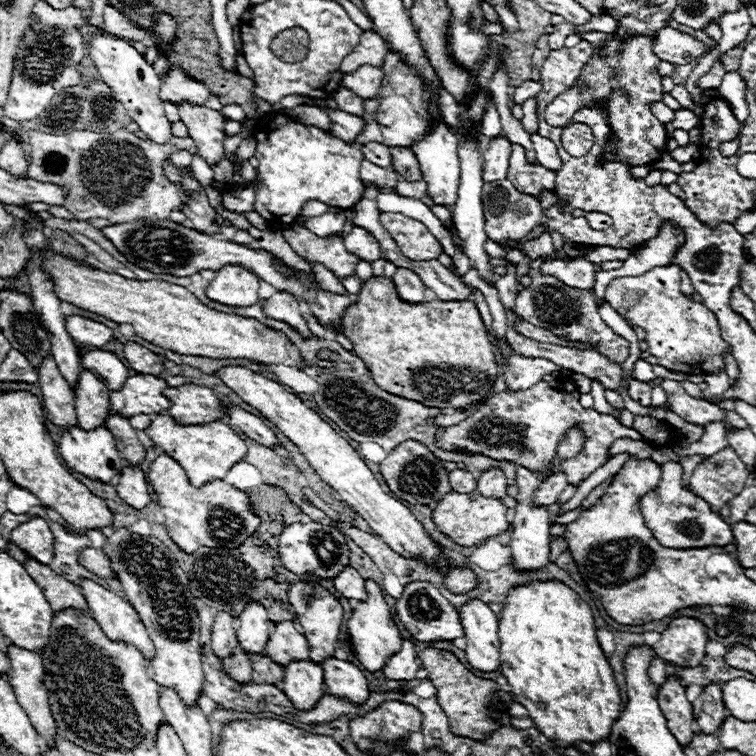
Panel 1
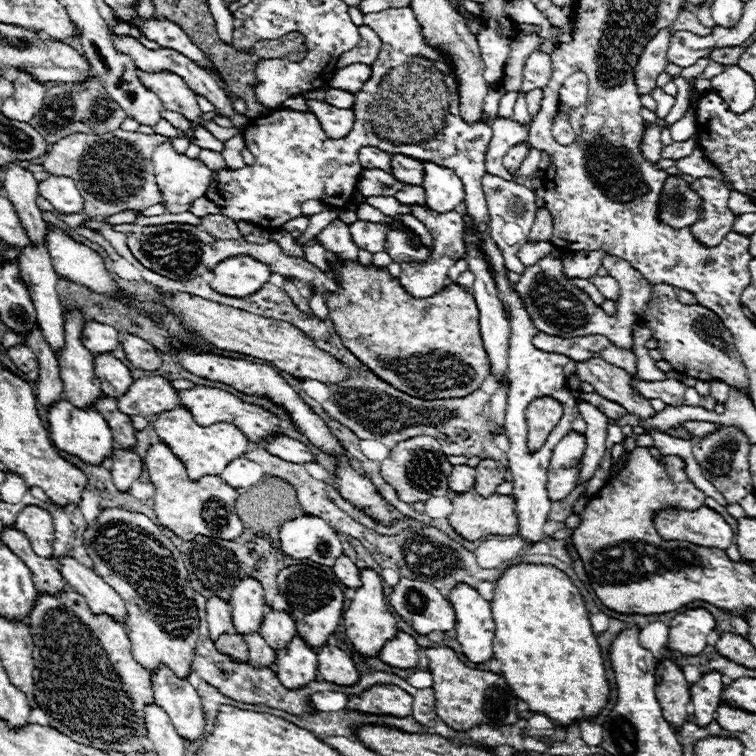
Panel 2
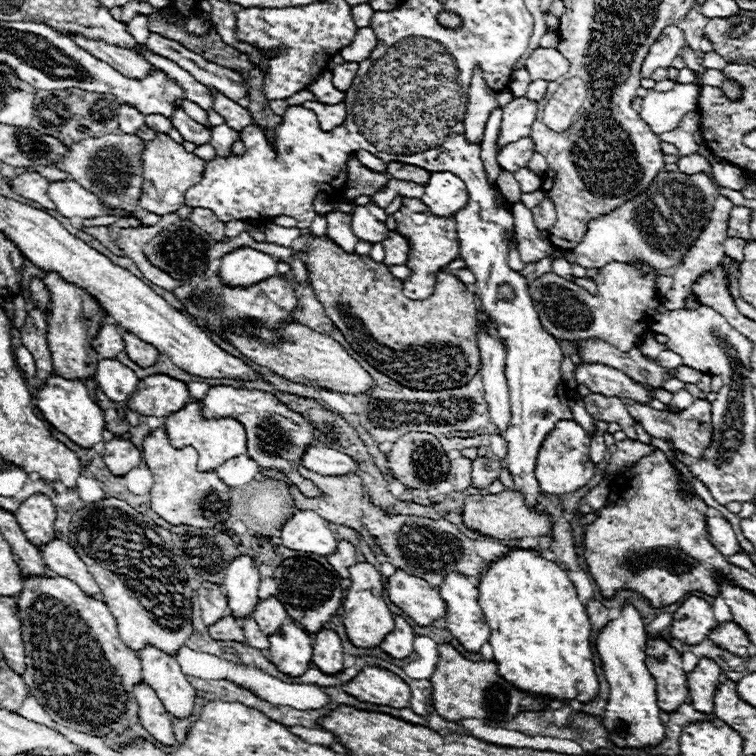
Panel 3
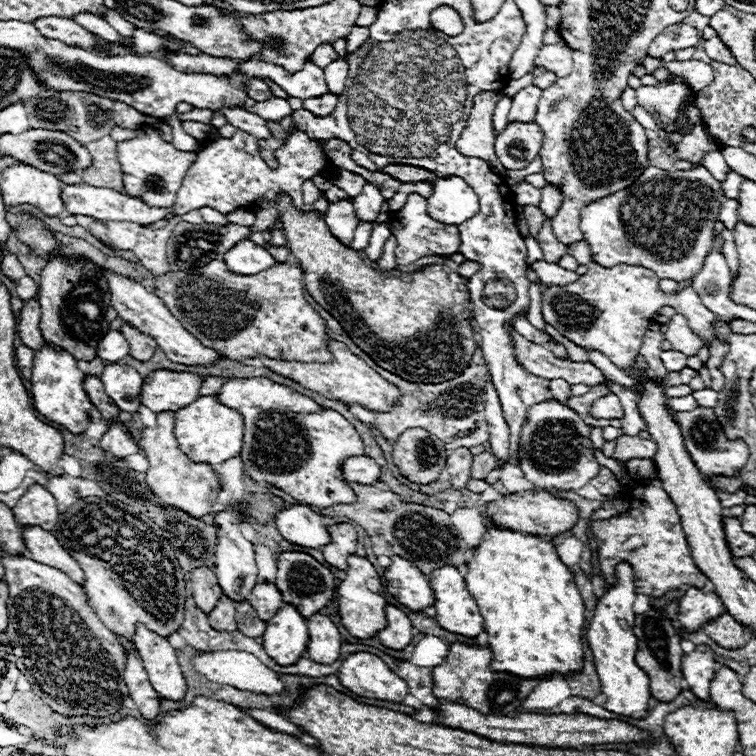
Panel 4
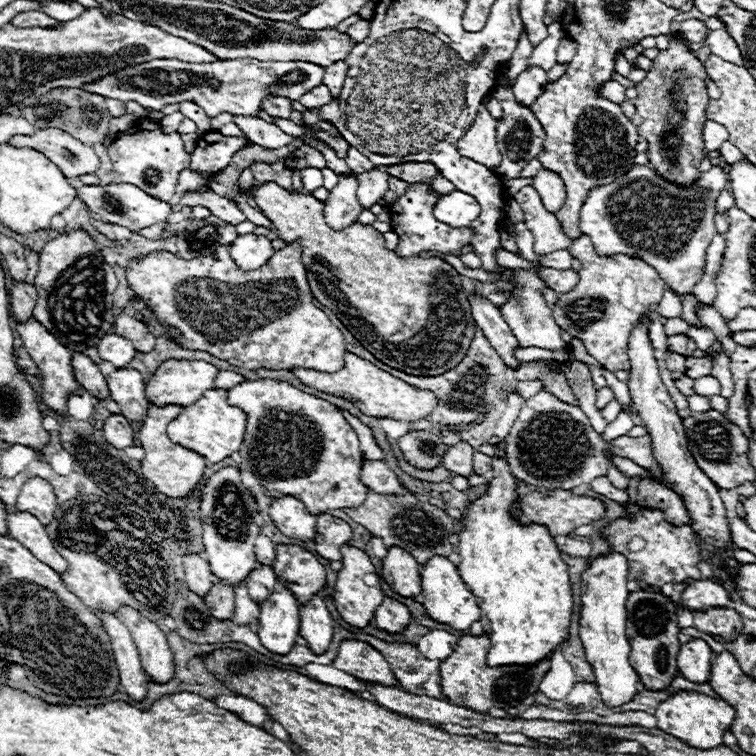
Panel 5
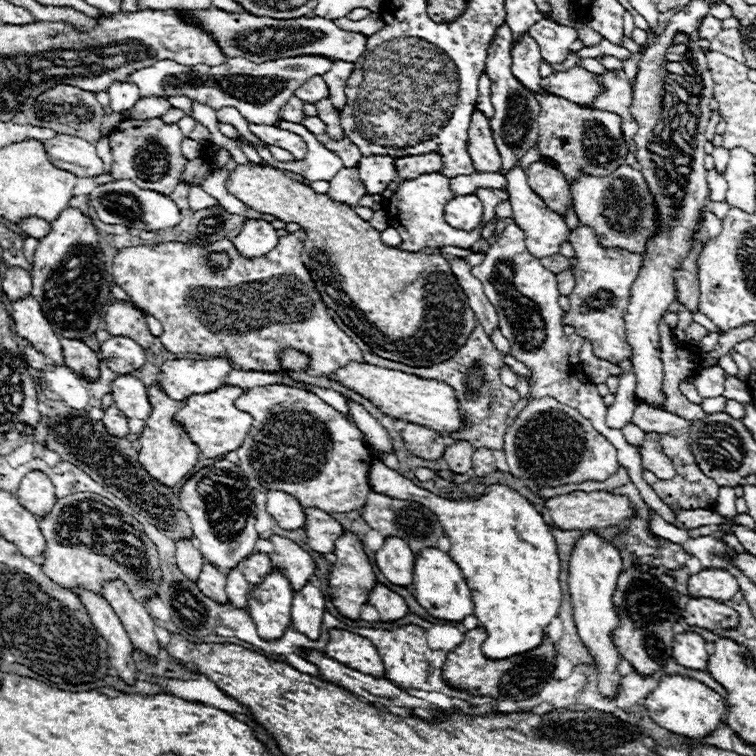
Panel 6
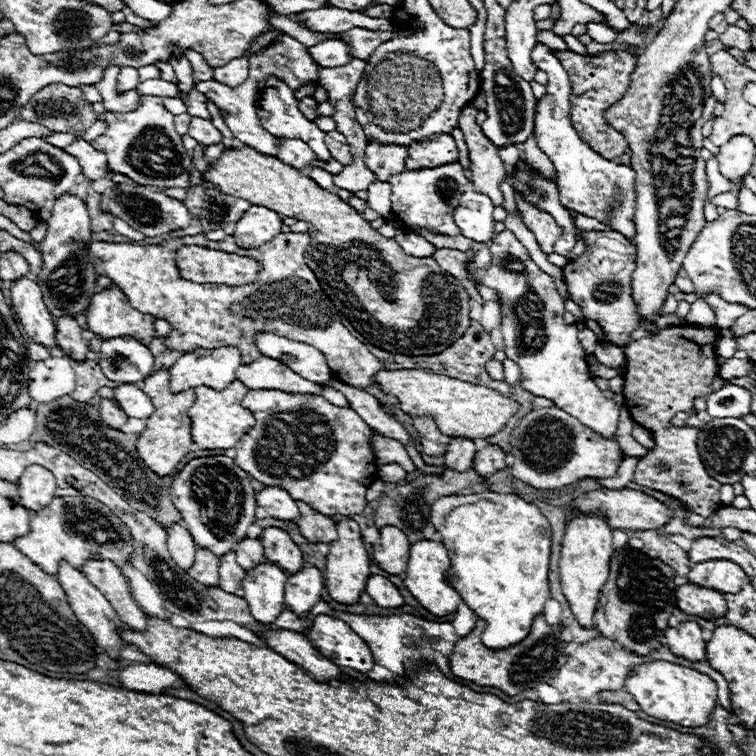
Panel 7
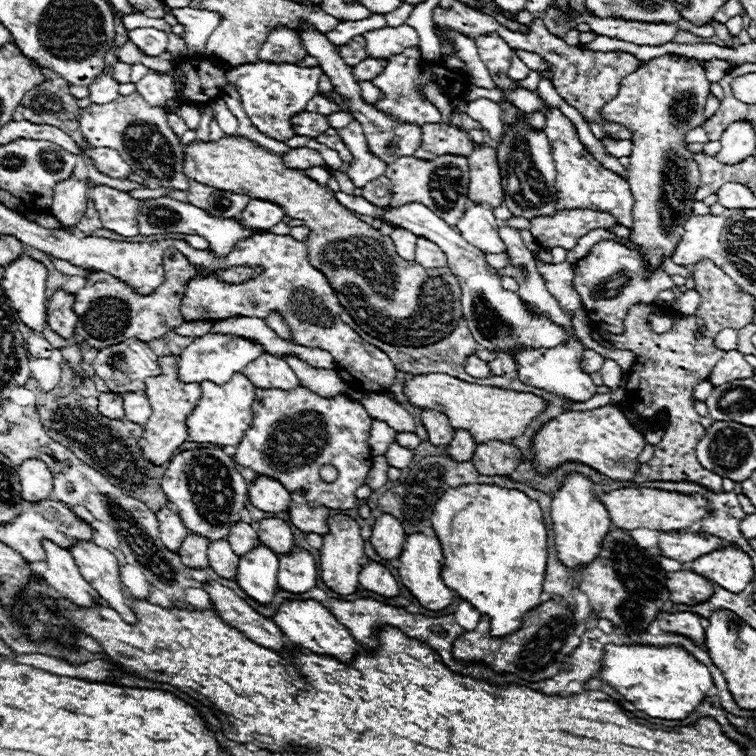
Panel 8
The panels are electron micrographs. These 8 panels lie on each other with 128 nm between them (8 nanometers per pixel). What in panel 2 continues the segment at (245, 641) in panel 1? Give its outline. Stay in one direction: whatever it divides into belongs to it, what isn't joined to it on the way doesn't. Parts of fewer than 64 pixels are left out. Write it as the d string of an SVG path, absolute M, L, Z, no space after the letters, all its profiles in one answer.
M244 576L232 588L232 624L238 634L258 632L262 616L264 616L264 590L258 580L252 576Z

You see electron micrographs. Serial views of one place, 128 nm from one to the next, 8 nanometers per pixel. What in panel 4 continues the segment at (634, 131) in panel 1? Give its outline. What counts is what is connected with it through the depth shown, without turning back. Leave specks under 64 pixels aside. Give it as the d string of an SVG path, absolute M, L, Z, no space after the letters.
M674 24L670 28L666 28L662 34L658 34L650 46L648 46L648 54L652 58L660 58L664 56L668 50L682 50L682 48L692 48L700 44L700 32L690 26L690 24Z

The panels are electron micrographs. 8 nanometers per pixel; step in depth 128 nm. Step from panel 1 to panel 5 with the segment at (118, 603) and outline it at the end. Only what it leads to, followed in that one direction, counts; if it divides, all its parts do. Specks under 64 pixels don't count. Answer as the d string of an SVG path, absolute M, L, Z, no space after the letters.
M8 512L6 514L6 524L8 524L8 532L10 536L14 536L26 550L32 552L32 556L36 556L38 560L42 560L44 564L50 564L50 568L54 568L56 572L64 572L66 570L66 560L54 550L54 544L46 532L46 528L42 526L42 522L28 514L28 512Z

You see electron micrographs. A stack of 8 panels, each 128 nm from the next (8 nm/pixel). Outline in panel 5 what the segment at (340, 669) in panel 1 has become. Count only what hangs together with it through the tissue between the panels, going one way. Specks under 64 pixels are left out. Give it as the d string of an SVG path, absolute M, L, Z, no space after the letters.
M312 596L306 604L298 606L300 636L308 642L312 652L324 654L332 642L334 620L320 596Z

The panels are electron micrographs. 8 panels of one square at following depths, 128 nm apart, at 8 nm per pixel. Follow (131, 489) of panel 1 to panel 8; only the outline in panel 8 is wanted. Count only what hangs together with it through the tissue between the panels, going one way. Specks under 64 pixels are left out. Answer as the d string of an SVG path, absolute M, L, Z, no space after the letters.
M102 392L98 396L98 412L106 418L112 418L112 420L122 420L124 418L124 402L122 402L122 396L114 394L114 392Z

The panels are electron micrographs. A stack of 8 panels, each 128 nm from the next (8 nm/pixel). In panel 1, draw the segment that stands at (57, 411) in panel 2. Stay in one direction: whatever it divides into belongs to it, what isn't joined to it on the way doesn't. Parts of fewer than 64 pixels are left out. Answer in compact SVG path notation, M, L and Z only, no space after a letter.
M70 426L70 428L60 430L58 452L72 470L76 470L84 476L102 480L102 482L110 482L114 478L114 474L118 474L122 464L124 464L122 454L116 450L114 436L106 426L100 426L96 430L82 430L80 426Z

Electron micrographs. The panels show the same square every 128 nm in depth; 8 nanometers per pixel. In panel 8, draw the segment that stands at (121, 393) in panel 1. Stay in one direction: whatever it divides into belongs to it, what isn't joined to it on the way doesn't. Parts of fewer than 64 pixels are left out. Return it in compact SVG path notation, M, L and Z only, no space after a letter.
M204 334L200 338L194 338L194 342L184 348L184 352L180 354L180 380L186 382L216 382L216 384L224 384L232 378L234 372L240 372L250 360L256 360L258 356L262 356L262 346L254 340L248 338L240 338L240 336L230 336L230 334Z

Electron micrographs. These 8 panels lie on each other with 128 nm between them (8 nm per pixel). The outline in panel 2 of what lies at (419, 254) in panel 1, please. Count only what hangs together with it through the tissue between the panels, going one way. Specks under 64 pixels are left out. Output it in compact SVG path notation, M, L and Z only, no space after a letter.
M362 204L362 206L358 206L358 210L356 210L356 216L360 218L360 220L378 220L378 222L382 222L382 224L386 224L386 222L390 222L392 224L392 228L402 228L394 218L390 218L390 216L384 216L380 210L376 210L376 208L372 208L372 206L368 206L368 204Z

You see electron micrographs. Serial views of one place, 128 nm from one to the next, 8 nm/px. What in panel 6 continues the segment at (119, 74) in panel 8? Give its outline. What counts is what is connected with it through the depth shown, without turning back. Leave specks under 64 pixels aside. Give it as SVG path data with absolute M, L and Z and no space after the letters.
M115 81L107 89L110 98L110 107L115 112L124 112L128 108L134 106L134 102L140 98L138 94L138 86L130 84L130 82Z

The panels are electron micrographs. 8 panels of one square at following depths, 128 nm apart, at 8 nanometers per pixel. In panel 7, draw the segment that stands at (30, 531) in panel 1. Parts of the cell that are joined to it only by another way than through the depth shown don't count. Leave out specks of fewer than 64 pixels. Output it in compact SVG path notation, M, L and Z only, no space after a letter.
M38 464L28 466L18 480L20 504L34 512L50 504L50 500L54 498L54 490L56 490L56 478L52 476L50 470Z

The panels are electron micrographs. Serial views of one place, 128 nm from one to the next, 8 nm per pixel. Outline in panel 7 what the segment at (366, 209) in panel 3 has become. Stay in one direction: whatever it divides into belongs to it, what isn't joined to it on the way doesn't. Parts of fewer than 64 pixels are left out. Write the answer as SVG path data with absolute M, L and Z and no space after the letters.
M374 140L366 146L366 164L382 182L386 182L394 172L402 172L406 156L408 146L404 144L382 144Z

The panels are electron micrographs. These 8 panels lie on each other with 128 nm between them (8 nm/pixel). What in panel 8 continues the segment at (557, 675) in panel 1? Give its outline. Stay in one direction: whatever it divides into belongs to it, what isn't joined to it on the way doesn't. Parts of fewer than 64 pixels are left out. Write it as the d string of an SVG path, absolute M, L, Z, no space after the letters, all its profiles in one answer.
M464 484L448 488L432 510L432 528L440 540L444 564L442 580L454 588L460 598L468 600L480 614L490 616L492 636L508 636L522 626L526 612L540 604L542 582L546 572L546 526L536 500L520 490L502 488L496 484Z

